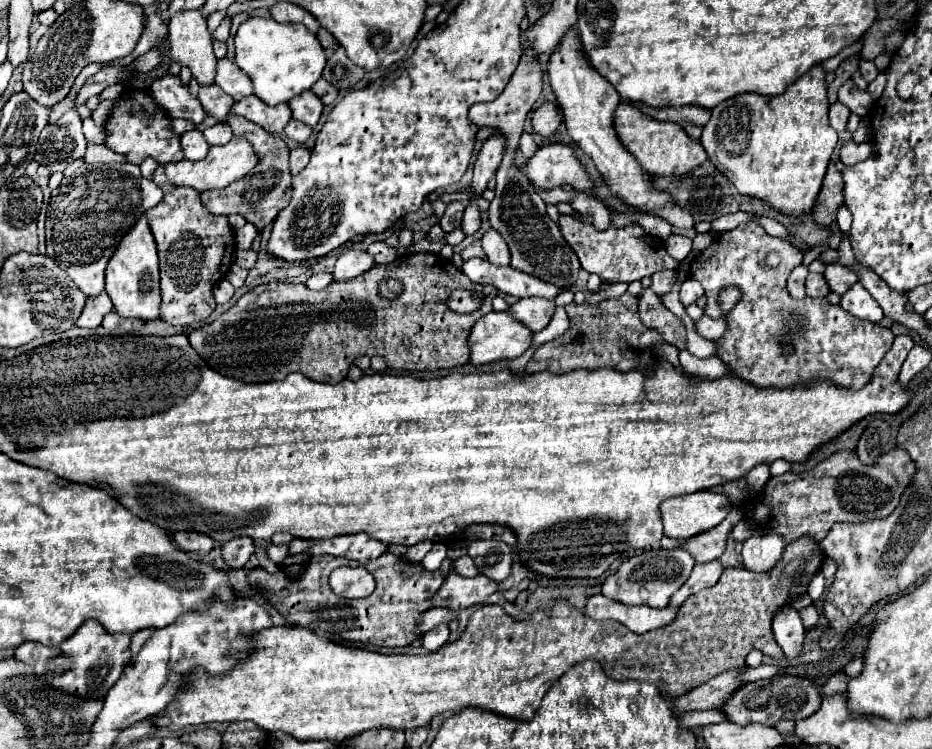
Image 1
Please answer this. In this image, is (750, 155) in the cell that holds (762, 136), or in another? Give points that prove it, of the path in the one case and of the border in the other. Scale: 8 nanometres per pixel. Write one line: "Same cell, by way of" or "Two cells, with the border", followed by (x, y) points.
Same cell, by way of (756, 146)

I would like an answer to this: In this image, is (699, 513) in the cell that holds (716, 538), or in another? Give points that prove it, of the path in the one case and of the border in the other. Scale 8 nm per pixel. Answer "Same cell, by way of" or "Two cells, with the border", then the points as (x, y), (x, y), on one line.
Two cells, with the border (664, 535), (682, 541), (692, 538), (692, 536), (697, 536), (700, 532), (707, 532), (721, 524), (733, 507)

